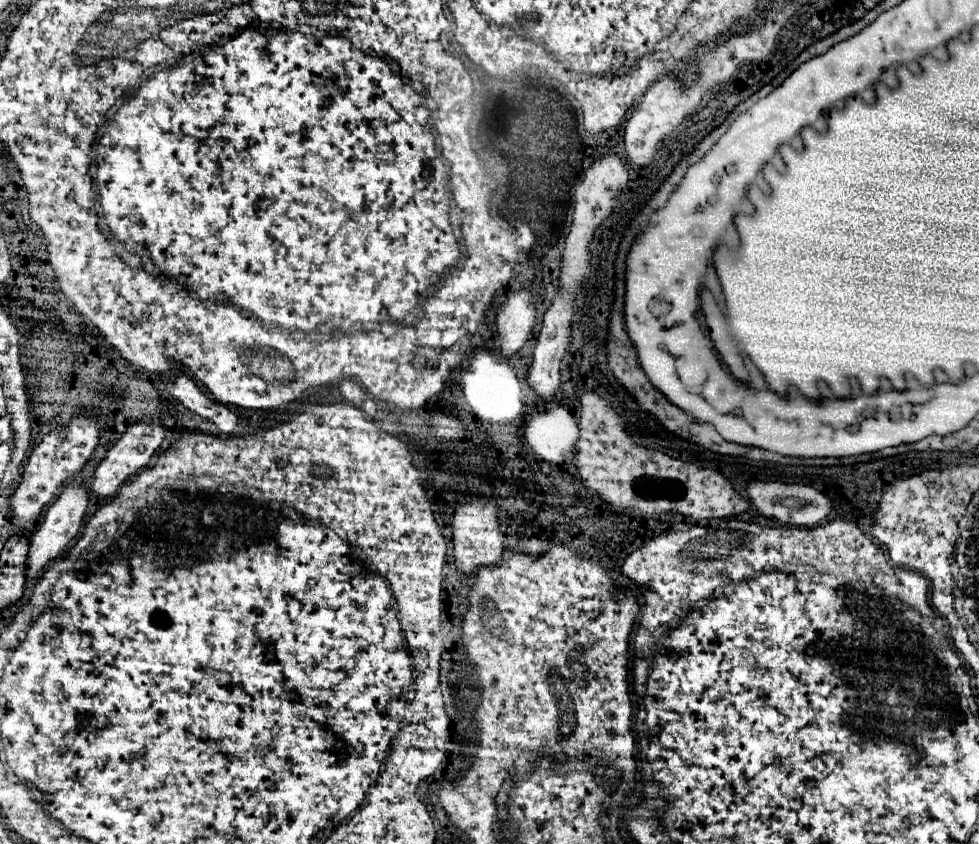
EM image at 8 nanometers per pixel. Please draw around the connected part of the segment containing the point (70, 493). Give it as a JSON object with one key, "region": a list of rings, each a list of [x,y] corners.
{"region":[[[78,483],[64,485],[60,497],[50,505],[50,509],[46,511],[46,517],[44,517],[42,525],[32,535],[30,553],[28,553],[28,581],[36,579],[38,573],[46,571],[46,567],[48,567],[50,561],[62,557],[68,551],[70,543],[80,533],[80,525],[82,525],[82,519],[84,519],[84,515],[88,511],[88,503],[90,503],[90,491],[84,485],[78,485]]]}

